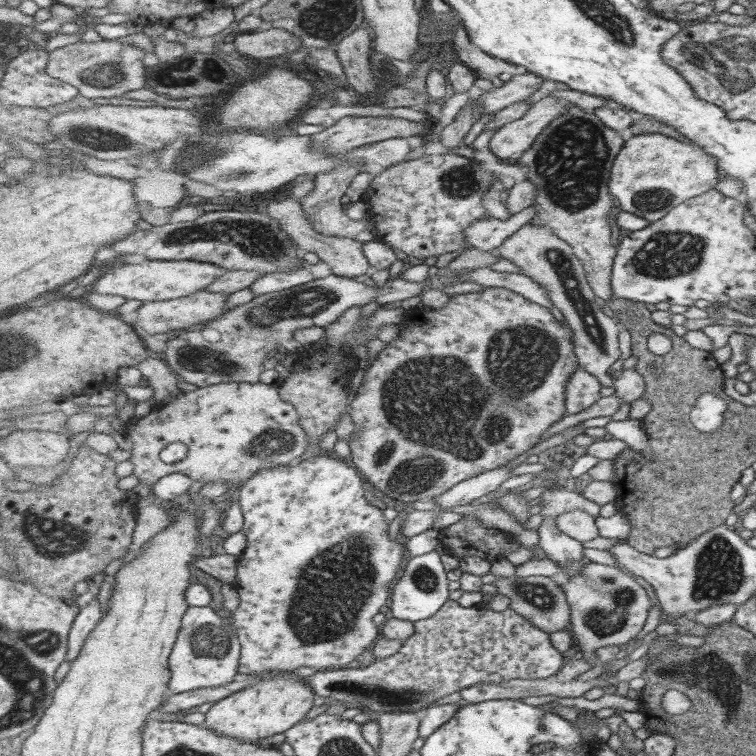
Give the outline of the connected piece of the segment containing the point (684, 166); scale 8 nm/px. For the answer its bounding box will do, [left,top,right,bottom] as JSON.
[611,133,721,222]

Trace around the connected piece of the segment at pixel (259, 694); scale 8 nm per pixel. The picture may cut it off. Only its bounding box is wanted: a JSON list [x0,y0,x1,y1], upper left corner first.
[205,672,318,743]

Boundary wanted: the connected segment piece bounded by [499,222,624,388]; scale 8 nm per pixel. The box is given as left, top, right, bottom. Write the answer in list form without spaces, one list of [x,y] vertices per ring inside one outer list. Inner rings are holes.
[[[532,222],[511,236],[499,250],[505,258],[519,265],[524,275],[549,290],[551,302],[561,310],[573,329],[574,346],[581,358],[581,366],[595,374],[604,386],[614,388],[616,371],[612,366],[624,356],[620,350],[620,331],[623,325],[598,302],[598,295],[589,281],[585,264],[576,254],[575,248],[556,235],[554,229],[538,227]]]

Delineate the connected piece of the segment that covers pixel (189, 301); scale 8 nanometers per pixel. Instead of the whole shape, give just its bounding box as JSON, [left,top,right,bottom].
[136,289,230,334]

